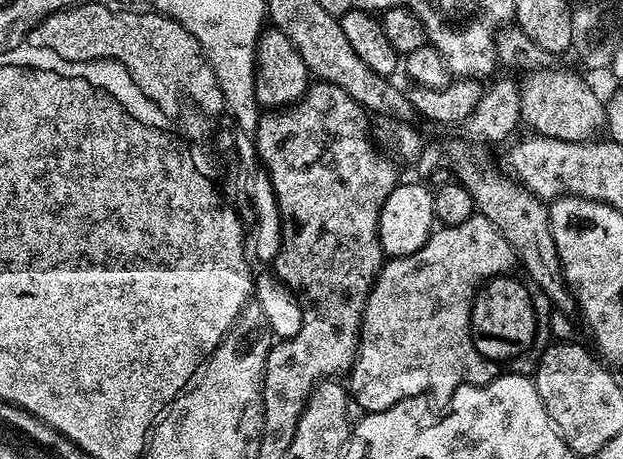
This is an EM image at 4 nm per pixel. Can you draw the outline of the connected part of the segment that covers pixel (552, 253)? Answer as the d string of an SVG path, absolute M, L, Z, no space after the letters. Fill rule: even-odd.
M463 137L458 138L451 144L446 144L445 155L454 178L462 183L473 197L476 212L493 221L493 225L503 234L505 241L509 241L509 245L515 251L516 260L521 267L523 263L524 269L527 270L526 278L534 284L537 291L539 286L540 293L547 295L548 301L552 303L550 306L556 311L574 312L577 304L563 276L561 261L557 257L548 204L538 199L510 174L502 175L495 170L493 164L487 163L486 146L476 145Z

